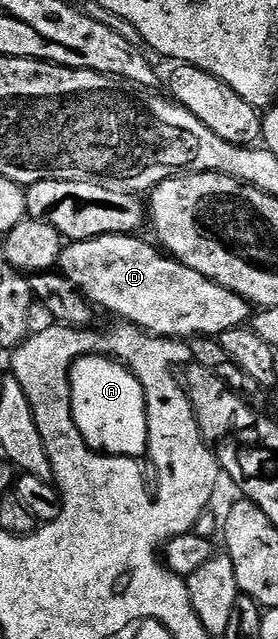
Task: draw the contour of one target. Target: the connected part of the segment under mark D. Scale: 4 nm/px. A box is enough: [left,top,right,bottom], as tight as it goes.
[60,235,252,339]

